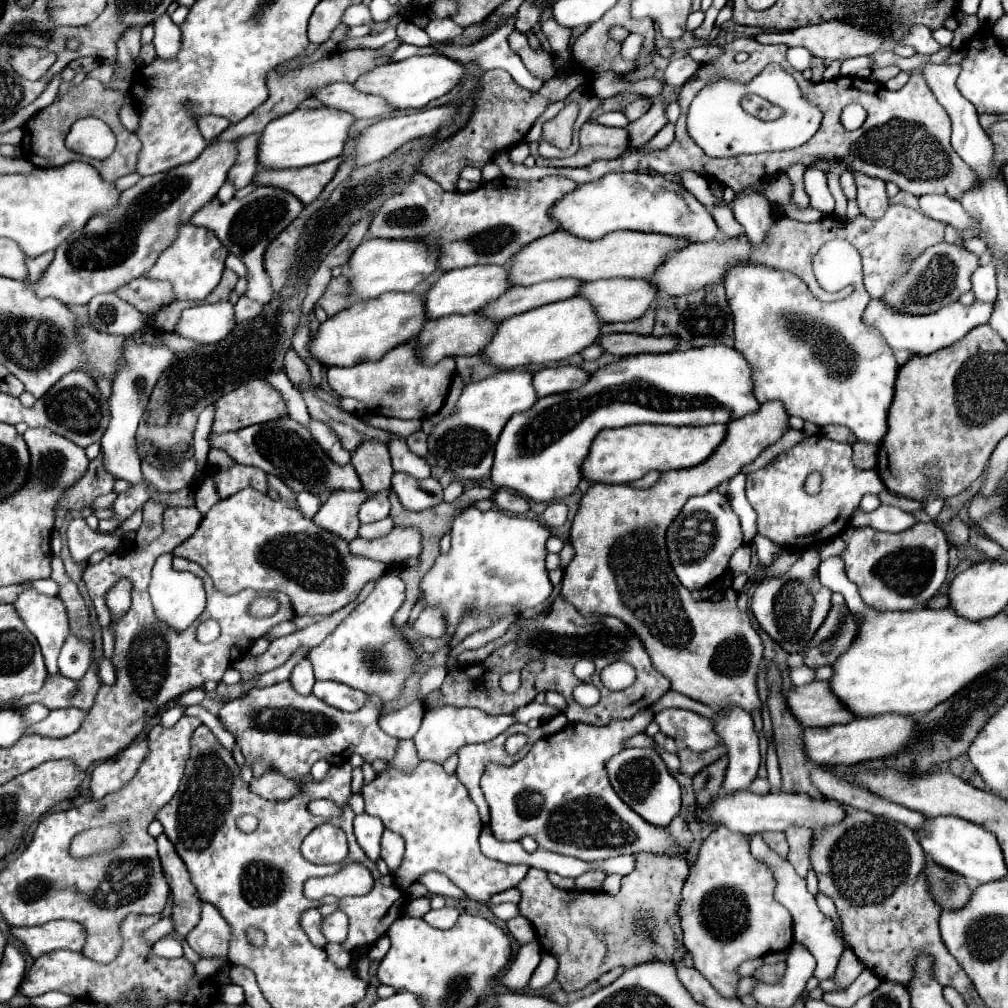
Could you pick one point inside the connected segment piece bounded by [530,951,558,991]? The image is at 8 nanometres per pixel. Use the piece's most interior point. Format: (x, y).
(544, 973)

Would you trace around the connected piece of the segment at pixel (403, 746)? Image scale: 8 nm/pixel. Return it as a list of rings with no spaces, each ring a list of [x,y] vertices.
[[[408,739],[408,741],[400,741],[400,743],[398,743],[396,755],[394,755],[390,767],[400,767],[402,771],[410,771],[418,761],[420,761],[420,759],[416,757],[414,743],[412,743],[412,739]]]

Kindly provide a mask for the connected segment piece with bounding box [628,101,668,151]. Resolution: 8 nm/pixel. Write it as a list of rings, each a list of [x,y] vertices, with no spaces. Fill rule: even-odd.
[[[658,101],[658,103],[654,103],[650,107],[650,111],[644,117],[640,117],[638,121],[628,125],[628,131],[632,135],[630,151],[634,151],[636,147],[644,145],[648,139],[652,139],[668,123],[668,119],[666,119],[666,107],[668,107],[666,101]]]

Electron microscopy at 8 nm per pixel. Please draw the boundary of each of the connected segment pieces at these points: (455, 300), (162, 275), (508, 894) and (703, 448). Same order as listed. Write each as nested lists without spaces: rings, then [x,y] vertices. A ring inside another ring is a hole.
[[[466,267],[446,271],[426,293],[424,293],[424,311],[428,319],[440,319],[444,315],[466,315],[474,313],[484,303],[498,299],[508,291],[508,271],[506,267]]]
[[[188,223],[186,227],[180,227],[178,239],[172,243],[172,247],[168,247],[160,255],[160,261],[156,261],[156,265],[152,267],[152,271],[148,271],[146,277],[170,281],[176,291],[176,299],[202,301],[220,283],[226,255],[228,255],[228,251],[222,247],[222,243],[216,239],[216,235],[212,235],[212,231],[208,231],[206,227],[196,227],[196,225]]]
[[[508,889],[508,891],[502,891],[500,895],[492,897],[492,903],[498,905],[498,903],[504,903],[504,901],[510,901],[510,903],[520,903],[520,893],[516,889]]]
[[[630,425],[620,429],[602,429],[592,441],[590,453],[582,465],[582,477],[590,483],[628,483],[640,479],[648,471],[670,471],[694,467],[708,459],[708,455],[724,439],[724,425],[702,427],[670,427],[670,425]]]

